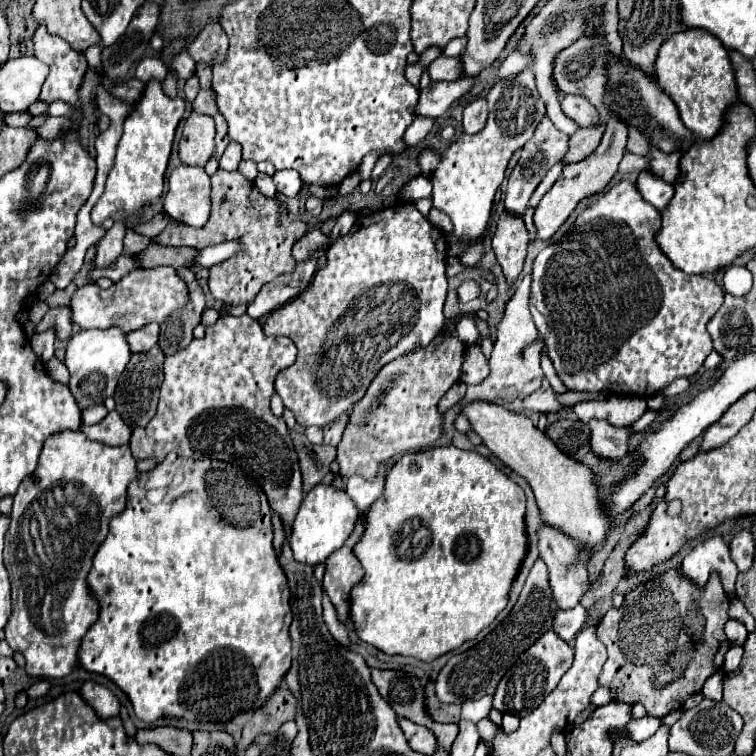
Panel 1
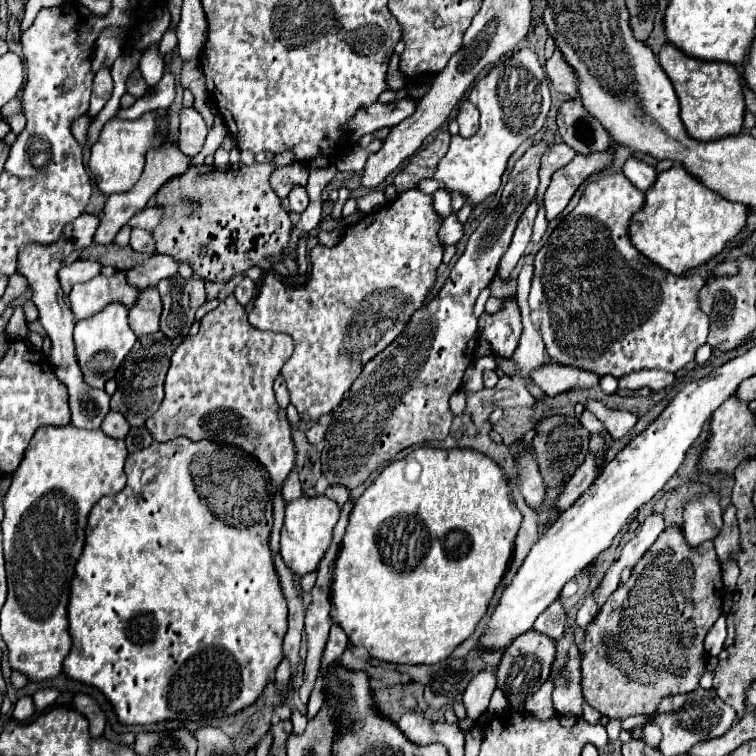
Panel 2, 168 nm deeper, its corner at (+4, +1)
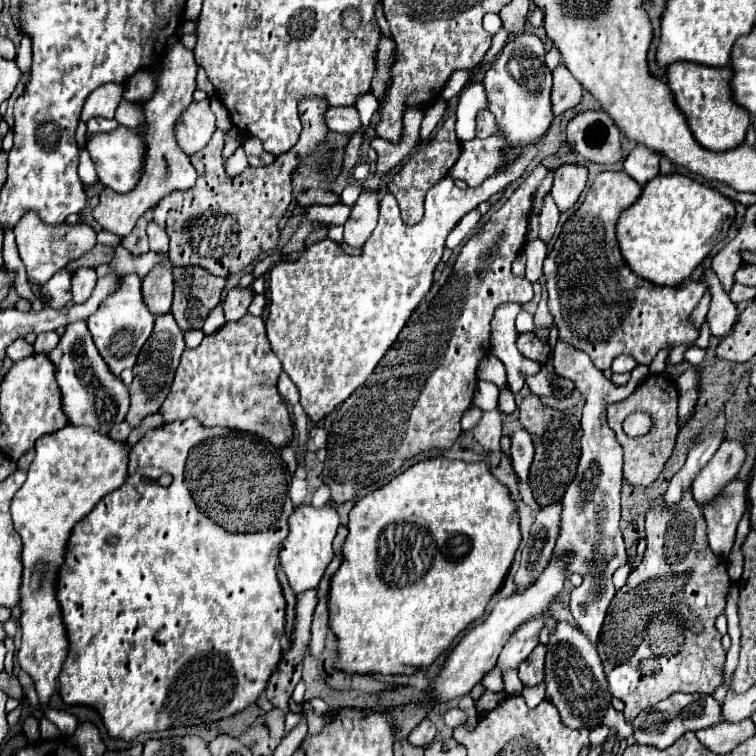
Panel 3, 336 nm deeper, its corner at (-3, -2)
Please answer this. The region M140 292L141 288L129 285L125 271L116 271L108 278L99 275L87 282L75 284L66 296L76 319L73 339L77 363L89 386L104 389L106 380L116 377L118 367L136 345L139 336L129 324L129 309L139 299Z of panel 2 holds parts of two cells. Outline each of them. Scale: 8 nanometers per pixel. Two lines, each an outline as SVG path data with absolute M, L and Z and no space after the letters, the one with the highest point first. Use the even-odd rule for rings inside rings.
M116 271L108 278L99 275L87 282L75 284L66 296L66 301L76 321L80 321L96 315L110 303L125 304L130 309L139 299L140 292L141 288L129 285L125 271Z
M110 303L96 315L76 321L73 339L76 347L77 363L84 374L85 383L95 388L105 388L106 380L116 377L116 371L125 357L136 345L139 336L129 324L129 309L125 304Z

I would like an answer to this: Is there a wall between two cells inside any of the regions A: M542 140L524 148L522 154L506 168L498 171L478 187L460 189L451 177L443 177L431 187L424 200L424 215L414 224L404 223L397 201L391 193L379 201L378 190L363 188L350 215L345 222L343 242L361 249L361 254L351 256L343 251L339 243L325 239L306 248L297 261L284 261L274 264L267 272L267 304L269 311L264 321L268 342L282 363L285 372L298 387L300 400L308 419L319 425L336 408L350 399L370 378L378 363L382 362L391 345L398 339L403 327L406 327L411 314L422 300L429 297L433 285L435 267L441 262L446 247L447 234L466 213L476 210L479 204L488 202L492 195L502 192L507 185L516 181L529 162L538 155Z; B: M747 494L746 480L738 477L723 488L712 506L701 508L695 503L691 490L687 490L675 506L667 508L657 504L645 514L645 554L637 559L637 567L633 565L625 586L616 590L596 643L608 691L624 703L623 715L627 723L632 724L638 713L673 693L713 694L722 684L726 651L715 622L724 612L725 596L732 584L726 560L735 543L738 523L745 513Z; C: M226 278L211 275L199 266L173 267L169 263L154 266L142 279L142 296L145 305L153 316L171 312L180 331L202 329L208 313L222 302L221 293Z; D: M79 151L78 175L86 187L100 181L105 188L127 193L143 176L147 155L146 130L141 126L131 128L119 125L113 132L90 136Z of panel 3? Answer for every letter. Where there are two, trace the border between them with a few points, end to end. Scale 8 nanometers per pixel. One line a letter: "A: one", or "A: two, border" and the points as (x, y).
A: two, border (380, 201), (378, 203), (379, 210), (374, 228), (359, 247)
B: two, border (702, 508), (708, 544), (719, 557), (726, 559)
C: two, border (173, 267), (171, 269), (173, 296), (170, 311)
D: two, border (85, 143), (92, 162), (98, 180)

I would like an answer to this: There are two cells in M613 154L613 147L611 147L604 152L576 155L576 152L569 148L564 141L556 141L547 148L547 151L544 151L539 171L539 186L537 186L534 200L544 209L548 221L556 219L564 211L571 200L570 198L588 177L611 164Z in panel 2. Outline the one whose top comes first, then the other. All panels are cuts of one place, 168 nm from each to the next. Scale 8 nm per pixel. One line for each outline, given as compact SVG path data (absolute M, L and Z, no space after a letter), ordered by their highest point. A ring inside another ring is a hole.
M556 141L547 148L547 151L544 151L539 171L539 186L537 186L534 199L539 206L544 207L545 192L550 184L552 174L559 168L568 165L574 156L577 156L576 152L569 148L564 141Z
M611 147L604 152L577 155L568 165L552 174L542 207L548 221L556 219L564 211L570 198L588 177L611 164L613 154L613 147Z

